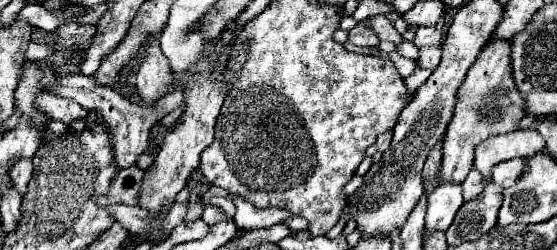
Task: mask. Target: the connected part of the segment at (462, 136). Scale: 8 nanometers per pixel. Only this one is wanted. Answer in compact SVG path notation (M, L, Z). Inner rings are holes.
M488 41L476 57L474 65L468 69L466 81L458 89L454 117L442 141L440 183L462 183L472 169L474 149L478 143L492 135L504 135L518 129L518 123L524 117L524 99L520 91L516 91L516 83L512 79L510 47L510 41Z

